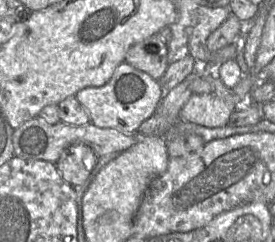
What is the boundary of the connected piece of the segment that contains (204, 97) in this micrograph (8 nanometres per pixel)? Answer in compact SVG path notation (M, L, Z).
M211 92L192 94L181 108L179 116L181 121L216 128L226 125L234 111L233 105L226 104Z

